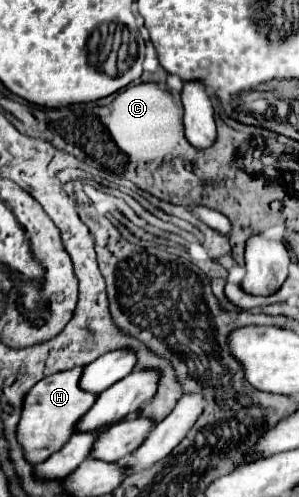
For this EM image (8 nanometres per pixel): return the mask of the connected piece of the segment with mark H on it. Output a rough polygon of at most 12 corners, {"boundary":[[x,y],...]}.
{"boundary":[[82,368],[26,394],[16,436],[28,464],[44,462],[96,402]]}

